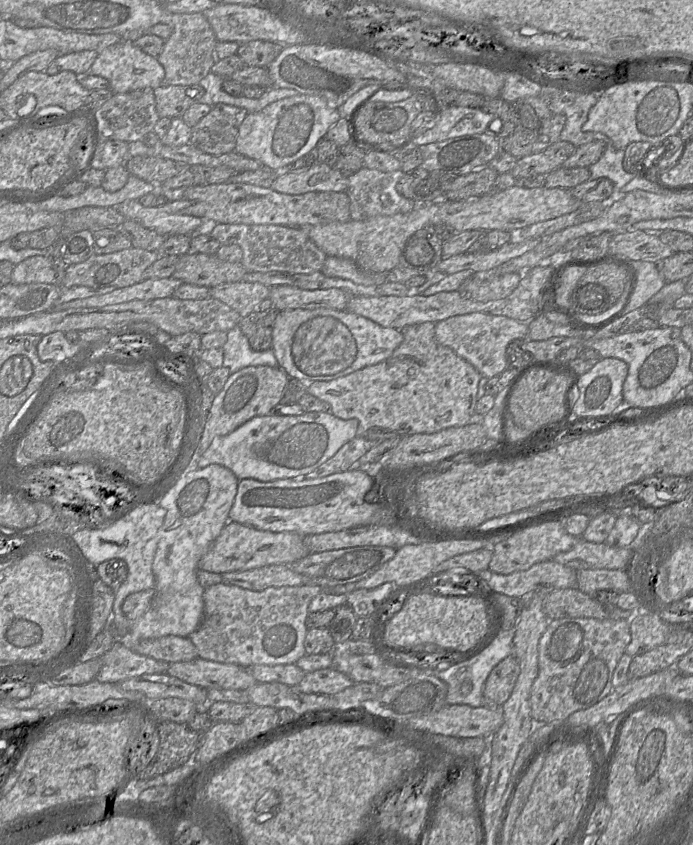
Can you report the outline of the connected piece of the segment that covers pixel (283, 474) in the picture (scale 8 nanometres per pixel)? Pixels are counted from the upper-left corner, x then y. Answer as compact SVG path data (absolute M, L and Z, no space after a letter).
M330 411L305 412L299 416L270 413L248 420L231 433L215 436L199 458L198 468L219 464L230 469L239 479L269 482L308 474L330 459L346 442L356 436L359 421L342 419Z

